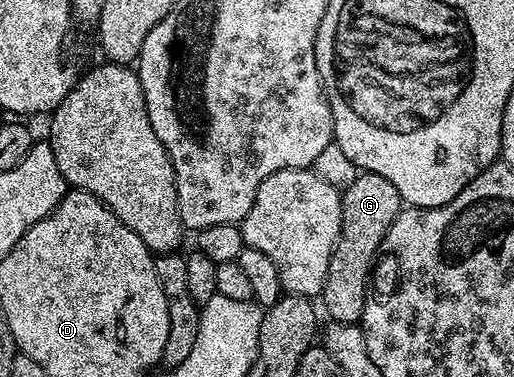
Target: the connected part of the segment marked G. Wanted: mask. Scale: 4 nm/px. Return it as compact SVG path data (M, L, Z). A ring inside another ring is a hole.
M364 172L358 173L357 179L351 183L350 186L344 190L341 196L341 234L337 238L337 244L333 247L333 255L329 261L329 267L327 268L327 280L323 284L319 295L320 305L323 307L325 305L325 310L330 315L328 316L334 322L352 322L354 324L360 323L361 313L363 312L363 304L365 303L365 295L369 293L371 289L371 271L375 265L375 259L378 257L379 251L381 249L381 241L387 236L387 232L391 228L391 224L395 220L395 216L403 209L403 203L399 192L395 188L395 184L391 184L391 180L383 180L383 176L375 176L374 174L367 174Z

